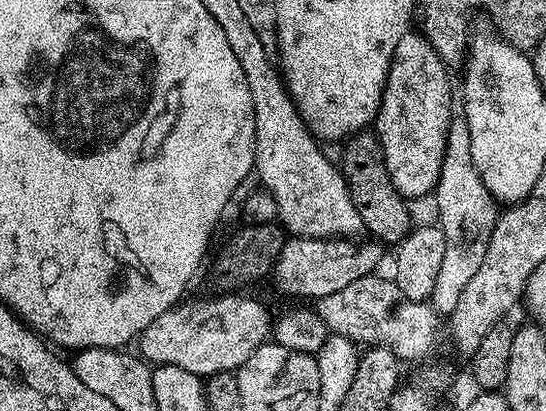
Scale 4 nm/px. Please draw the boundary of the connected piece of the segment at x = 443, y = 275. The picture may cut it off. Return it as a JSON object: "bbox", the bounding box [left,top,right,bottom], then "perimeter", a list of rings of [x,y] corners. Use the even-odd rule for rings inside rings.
{"bbox":[429,115,501,315],"perimeter":[[[462,115],[452,116],[445,139],[445,155],[441,159],[441,175],[433,190],[435,209],[439,212],[437,224],[445,235],[445,259],[437,271],[437,283],[429,298],[436,313],[450,315],[461,299],[461,291],[469,287],[469,279],[477,275],[481,259],[485,259],[487,244],[501,209],[495,196],[481,183],[481,175],[473,163],[473,143],[469,139],[469,123]]]}

